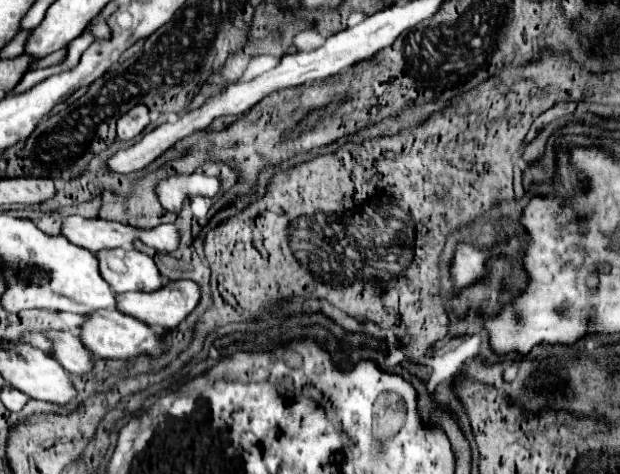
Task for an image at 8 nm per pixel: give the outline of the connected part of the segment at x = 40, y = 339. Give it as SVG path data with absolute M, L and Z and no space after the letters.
M26 332L20 338L20 342L28 344L28 346L34 346L34 348L40 348L42 352L46 352L50 356L50 340L46 340L46 336L42 332Z

